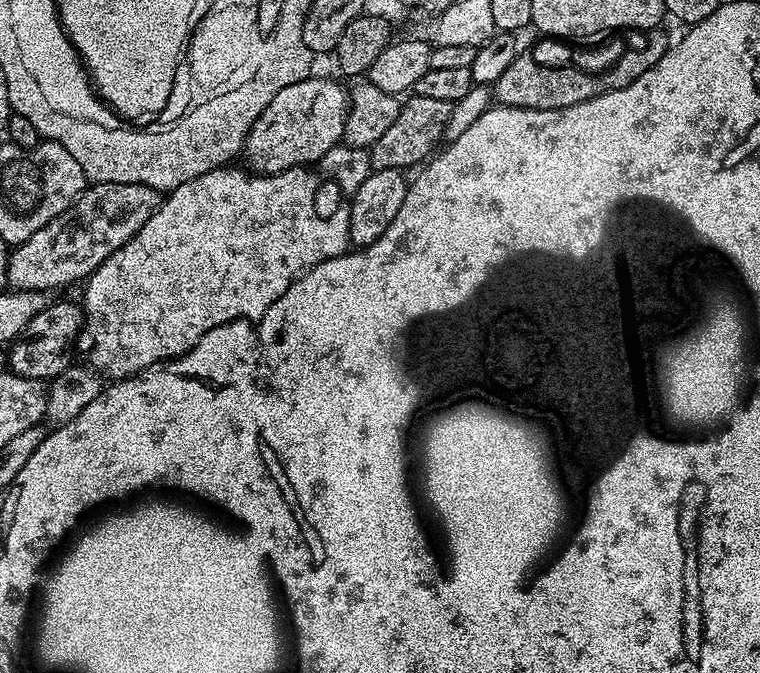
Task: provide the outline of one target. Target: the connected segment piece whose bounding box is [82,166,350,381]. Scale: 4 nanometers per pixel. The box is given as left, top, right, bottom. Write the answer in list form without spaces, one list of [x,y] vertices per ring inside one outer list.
[[[225,166],[215,168],[198,178],[194,178],[185,184],[179,184],[177,188],[171,189],[170,194],[163,197],[159,210],[106,262],[102,262],[96,271],[88,277],[84,288],[84,300],[82,299],[82,311],[84,313],[84,328],[86,336],[92,339],[92,344],[96,347],[96,362],[106,375],[112,376],[113,381],[122,380],[125,376],[134,376],[151,364],[156,364],[160,360],[166,360],[174,356],[184,356],[214,326],[230,324],[234,320],[247,320],[249,322],[259,321],[261,316],[270,310],[270,306],[290,287],[297,276],[301,276],[307,269],[315,264],[321,264],[324,260],[329,260],[335,256],[343,256],[349,251],[350,241],[348,238],[348,206],[349,201],[341,192],[338,185],[331,178],[325,178],[319,171],[308,166],[291,168],[285,172],[279,172],[273,176],[263,174],[253,174],[243,167],[232,168]]]

